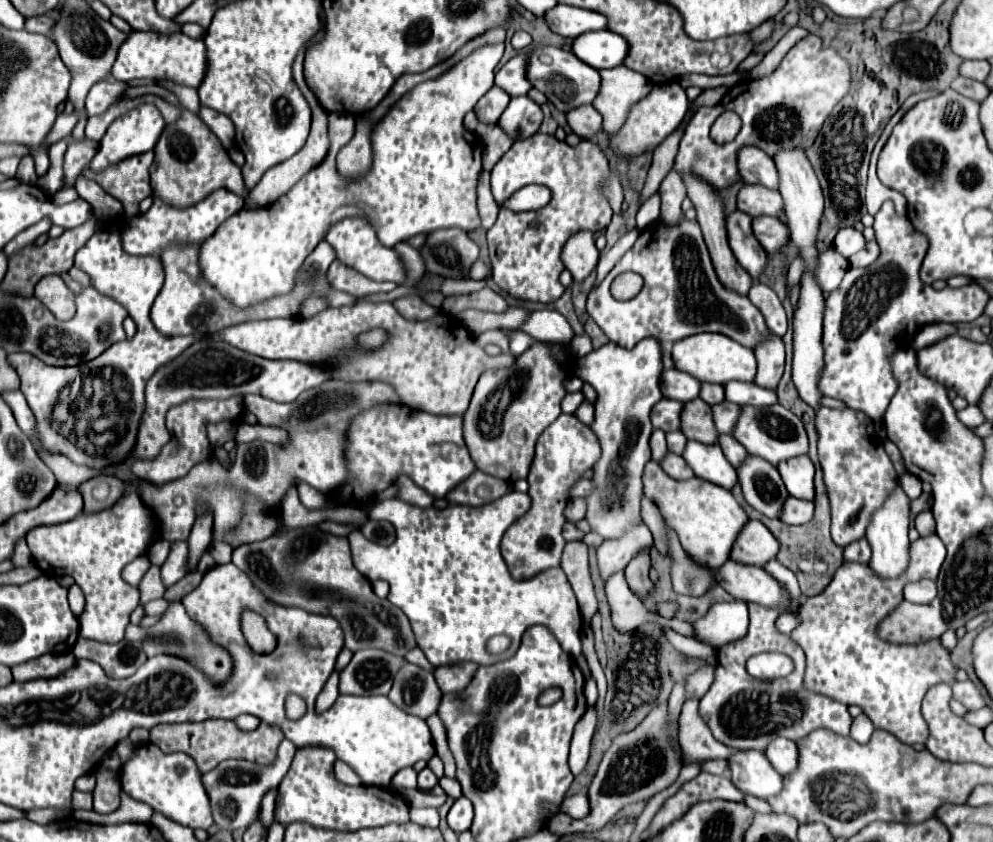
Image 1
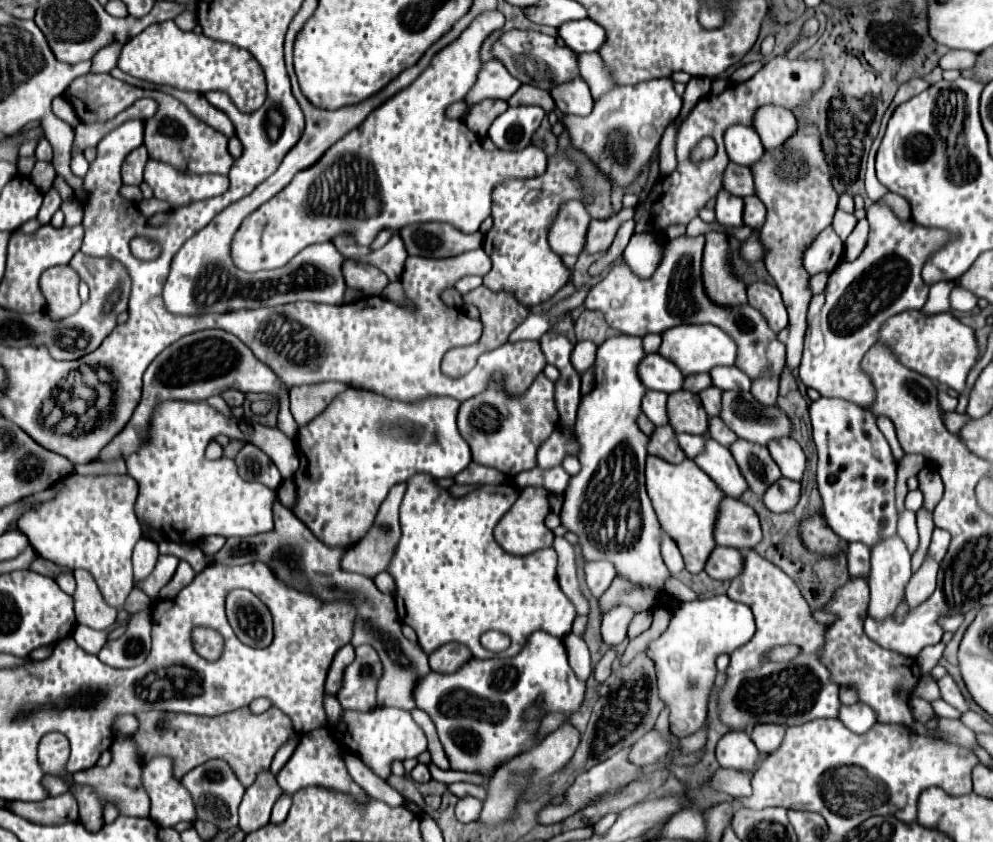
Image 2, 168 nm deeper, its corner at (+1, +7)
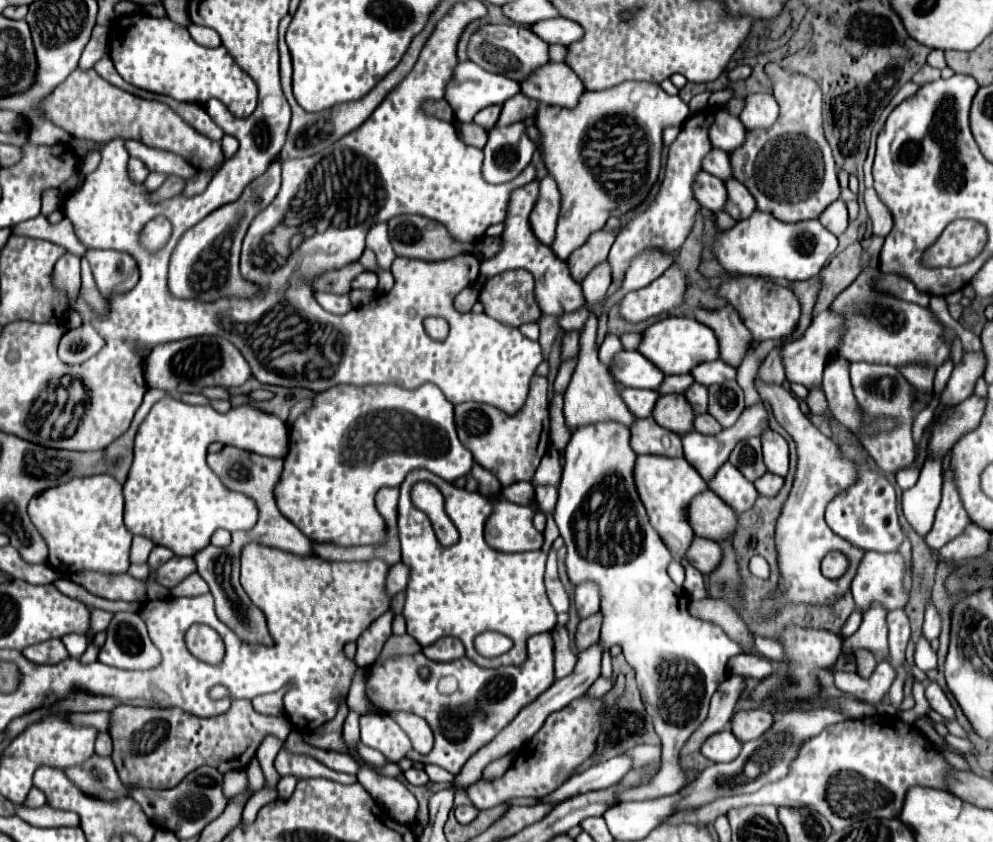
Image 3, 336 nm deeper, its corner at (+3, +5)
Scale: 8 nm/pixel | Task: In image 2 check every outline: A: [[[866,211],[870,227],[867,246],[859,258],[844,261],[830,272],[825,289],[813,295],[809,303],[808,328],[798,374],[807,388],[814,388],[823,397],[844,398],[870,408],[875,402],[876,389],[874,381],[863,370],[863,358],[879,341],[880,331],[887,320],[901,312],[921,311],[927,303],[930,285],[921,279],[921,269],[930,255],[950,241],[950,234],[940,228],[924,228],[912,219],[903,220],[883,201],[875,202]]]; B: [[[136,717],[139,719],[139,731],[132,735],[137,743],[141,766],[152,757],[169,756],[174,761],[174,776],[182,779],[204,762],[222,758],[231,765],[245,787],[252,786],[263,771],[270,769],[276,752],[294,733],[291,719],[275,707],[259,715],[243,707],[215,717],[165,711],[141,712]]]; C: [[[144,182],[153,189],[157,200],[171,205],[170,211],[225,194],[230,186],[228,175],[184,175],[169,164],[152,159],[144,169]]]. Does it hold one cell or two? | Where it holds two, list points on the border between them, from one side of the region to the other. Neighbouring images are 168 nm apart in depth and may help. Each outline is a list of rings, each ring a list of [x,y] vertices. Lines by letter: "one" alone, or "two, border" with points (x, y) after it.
A: one
B: one
C: one

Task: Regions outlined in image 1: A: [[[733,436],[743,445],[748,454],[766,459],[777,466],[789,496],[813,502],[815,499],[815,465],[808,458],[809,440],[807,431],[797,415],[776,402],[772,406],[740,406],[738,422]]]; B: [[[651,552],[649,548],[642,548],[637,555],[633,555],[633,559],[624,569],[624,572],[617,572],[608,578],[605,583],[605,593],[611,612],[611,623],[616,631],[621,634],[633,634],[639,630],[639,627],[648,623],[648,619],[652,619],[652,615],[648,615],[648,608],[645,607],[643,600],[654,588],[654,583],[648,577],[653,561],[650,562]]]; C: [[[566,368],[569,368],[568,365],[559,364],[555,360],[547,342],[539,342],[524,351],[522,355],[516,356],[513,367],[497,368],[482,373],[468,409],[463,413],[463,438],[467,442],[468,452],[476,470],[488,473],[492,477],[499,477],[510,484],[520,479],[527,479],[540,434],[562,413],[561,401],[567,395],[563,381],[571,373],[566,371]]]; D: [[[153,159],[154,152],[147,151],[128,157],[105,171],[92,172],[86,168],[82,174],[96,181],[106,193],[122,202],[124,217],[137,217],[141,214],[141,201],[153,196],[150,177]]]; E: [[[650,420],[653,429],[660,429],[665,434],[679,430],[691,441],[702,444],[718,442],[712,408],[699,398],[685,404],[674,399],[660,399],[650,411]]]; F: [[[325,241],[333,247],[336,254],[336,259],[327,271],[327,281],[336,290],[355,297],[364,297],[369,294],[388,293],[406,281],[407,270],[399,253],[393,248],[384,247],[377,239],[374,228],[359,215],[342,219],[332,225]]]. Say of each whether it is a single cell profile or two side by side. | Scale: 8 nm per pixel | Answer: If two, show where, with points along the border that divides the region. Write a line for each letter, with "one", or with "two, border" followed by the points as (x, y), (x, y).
A: two, border (806, 454), (797, 454), (782, 459), (777, 465)
B: two, border (624, 572), (623, 576), (627, 586), (642, 600)
C: one
D: one
E: two, border (683, 404), (682, 411), (679, 414), (679, 429)
F: two, border (336, 258), (373, 280), (393, 281), (397, 284)

